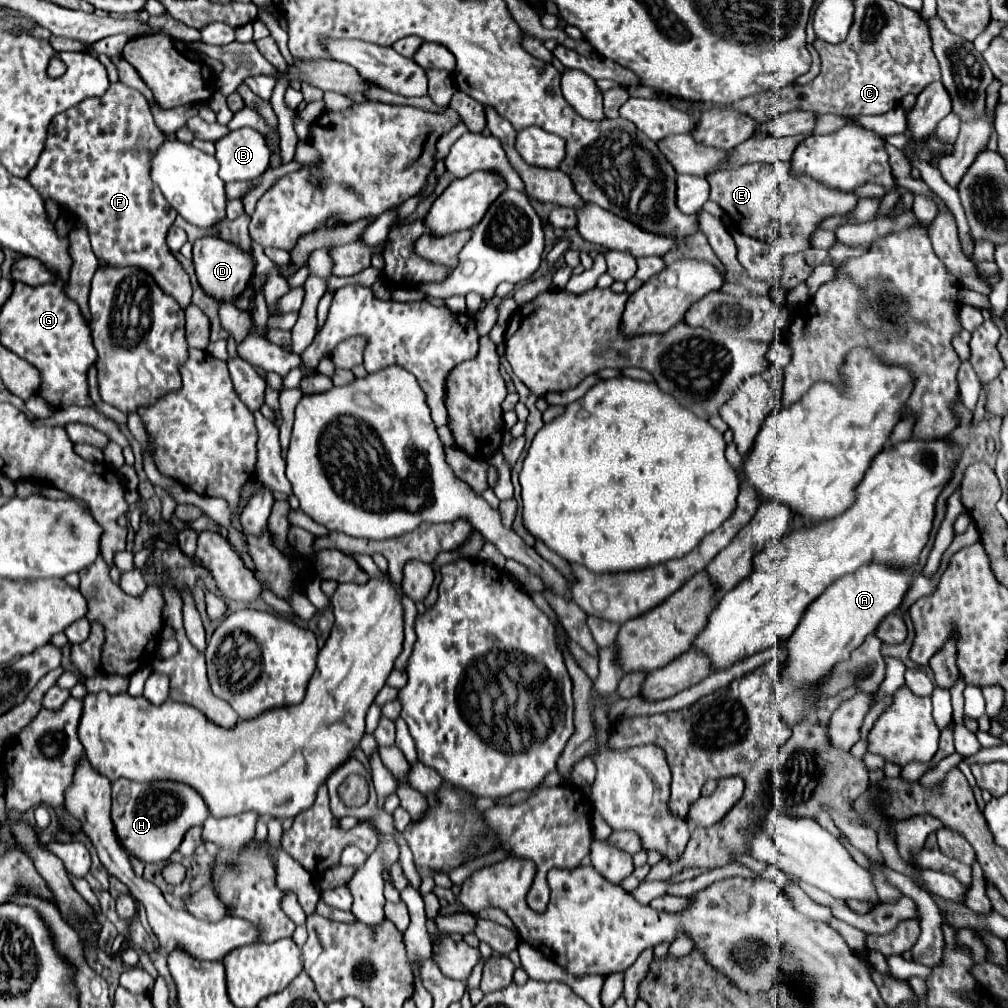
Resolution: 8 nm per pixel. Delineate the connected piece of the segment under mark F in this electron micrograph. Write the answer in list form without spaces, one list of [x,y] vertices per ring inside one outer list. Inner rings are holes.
[[[117,82],[109,86],[109,92],[105,92],[105,96],[83,100],[79,108],[71,108],[71,112],[55,116],[49,128],[43,156],[39,158],[37,168],[31,170],[29,182],[45,200],[57,200],[59,206],[75,216],[77,222],[83,222],[87,226],[97,258],[103,258],[107,264],[137,264],[155,278],[165,294],[173,296],[179,302],[181,310],[185,310],[191,304],[191,282],[165,244],[167,230],[171,228],[177,212],[167,204],[159,188],[155,188],[155,184],[151,184],[149,180],[151,150],[157,148],[163,138],[163,132],[153,122],[145,96],[139,90],[127,88],[125,84]]]

